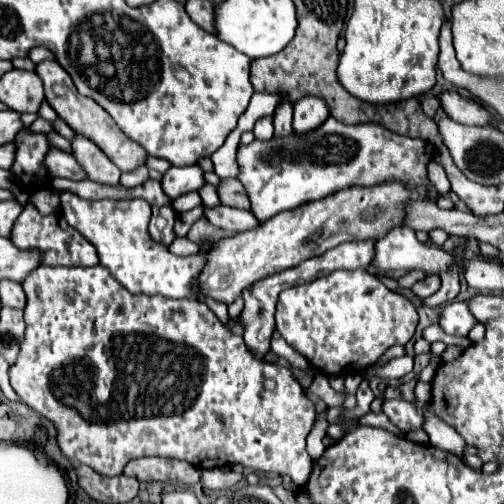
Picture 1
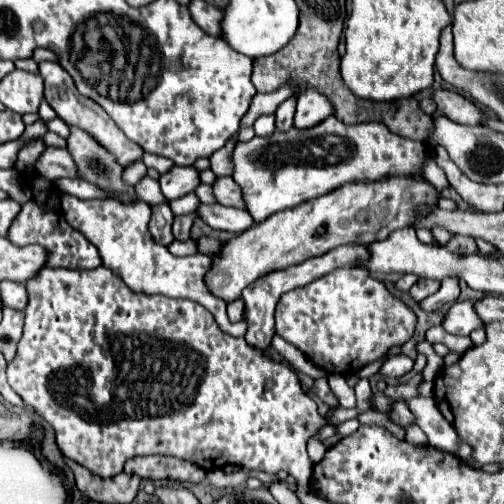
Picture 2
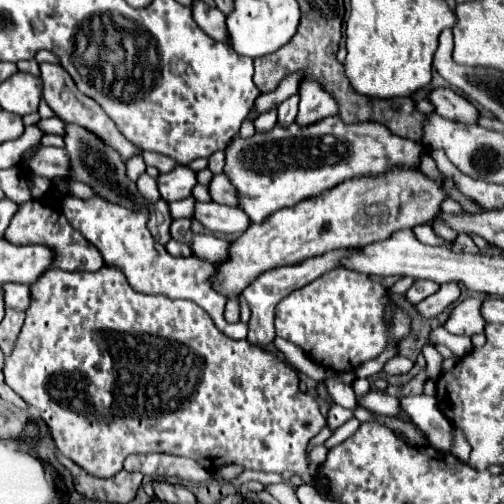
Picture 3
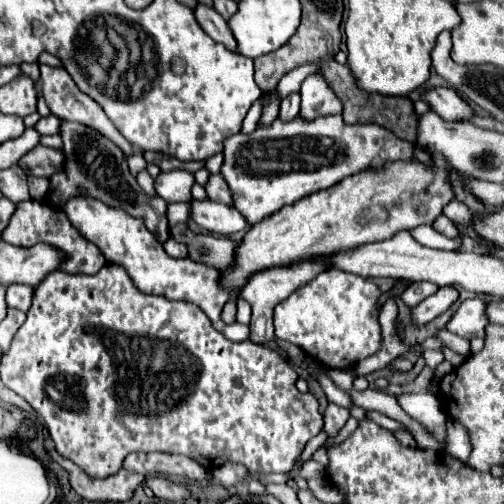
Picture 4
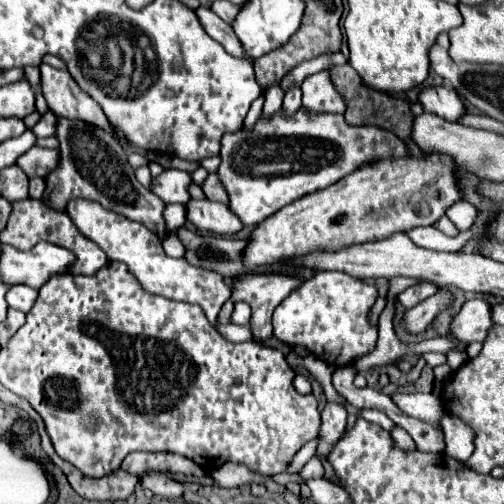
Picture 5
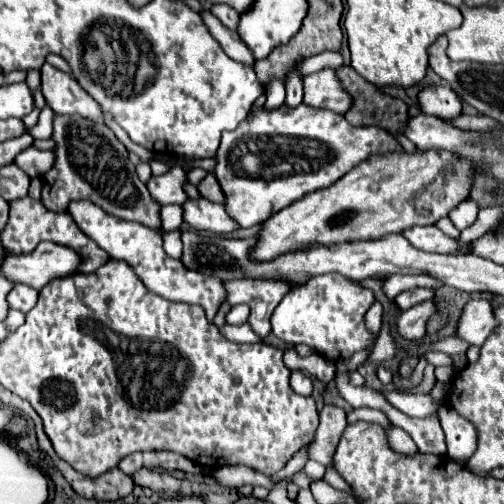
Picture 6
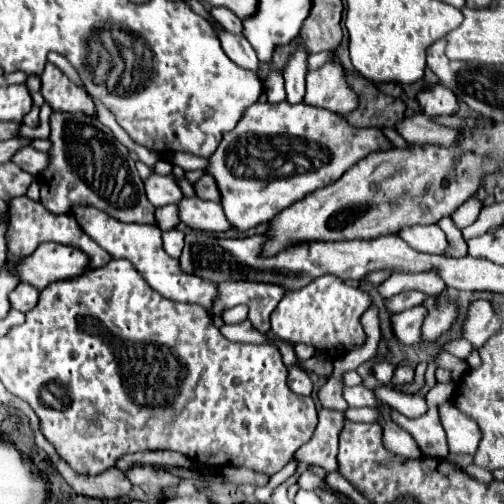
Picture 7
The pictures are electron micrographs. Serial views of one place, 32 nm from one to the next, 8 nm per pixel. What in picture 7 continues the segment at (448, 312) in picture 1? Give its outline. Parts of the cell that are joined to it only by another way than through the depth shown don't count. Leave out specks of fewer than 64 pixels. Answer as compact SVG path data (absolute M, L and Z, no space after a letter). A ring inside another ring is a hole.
M474 300L468 306L468 314L462 324L462 338L480 348L500 326L500 318L496 316L492 304L488 300Z

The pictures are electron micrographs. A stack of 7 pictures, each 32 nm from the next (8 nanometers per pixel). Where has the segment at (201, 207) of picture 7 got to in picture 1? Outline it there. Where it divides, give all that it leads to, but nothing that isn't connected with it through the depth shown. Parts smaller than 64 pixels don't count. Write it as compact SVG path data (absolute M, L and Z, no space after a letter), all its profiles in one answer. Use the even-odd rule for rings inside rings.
M230 206L206 208L204 214L216 228L222 228L228 232L244 232L244 230L254 230L260 226L258 218L252 212L230 208Z

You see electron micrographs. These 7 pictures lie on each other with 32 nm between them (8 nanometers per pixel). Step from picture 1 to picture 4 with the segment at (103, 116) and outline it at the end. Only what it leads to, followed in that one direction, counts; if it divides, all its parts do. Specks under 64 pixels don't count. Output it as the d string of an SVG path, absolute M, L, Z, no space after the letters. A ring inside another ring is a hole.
M40 64L40 80L42 80L42 96L48 104L48 108L52 110L52 114L56 114L60 120L72 120L72 122L80 122L80 124L86 124L88 128L100 132L102 136L106 136L108 140L112 140L124 156L130 156L134 152L132 144L128 140L124 140L124 136L116 130L116 126L112 124L112 120L108 120L108 116L104 116L104 110L90 98L90 96L84 96L84 92L80 92L72 80L72 76L64 70L64 68L54 68L54 66L48 66L48 64Z

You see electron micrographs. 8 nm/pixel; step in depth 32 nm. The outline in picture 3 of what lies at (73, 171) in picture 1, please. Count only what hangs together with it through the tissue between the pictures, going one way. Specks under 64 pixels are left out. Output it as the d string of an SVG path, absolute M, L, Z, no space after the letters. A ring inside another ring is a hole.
M42 146L40 152L28 160L28 168L32 168L34 176L44 176L48 180L72 176L72 162L68 160L68 152L64 148Z

